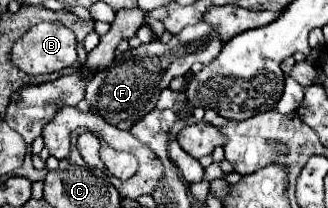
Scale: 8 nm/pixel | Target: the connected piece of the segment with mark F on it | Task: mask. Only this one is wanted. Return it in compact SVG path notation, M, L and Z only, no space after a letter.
M198 22L172 36L166 44L156 40L150 44L140 44L138 48L132 48L128 52L118 52L114 62L98 70L96 78L92 78L86 86L86 102L90 106L90 112L102 116L108 124L120 130L130 130L138 120L142 120L156 108L156 100L162 88L166 88L172 78L188 74L194 62L210 64L220 50L222 40L214 32L214 28L210 28L210 24L206 22Z

